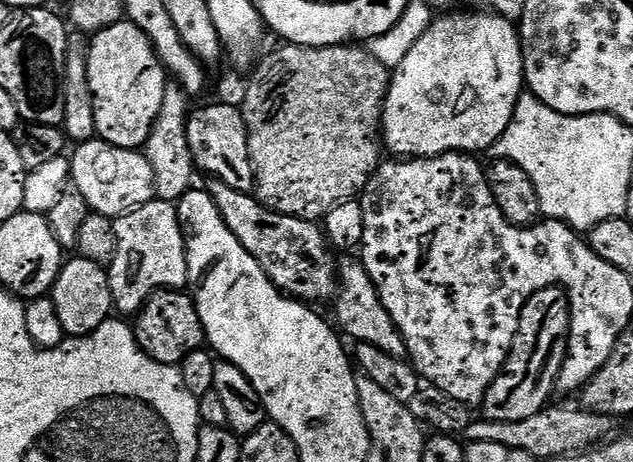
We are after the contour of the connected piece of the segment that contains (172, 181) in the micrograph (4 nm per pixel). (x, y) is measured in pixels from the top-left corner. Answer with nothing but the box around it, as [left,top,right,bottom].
[143,88,195,204]

